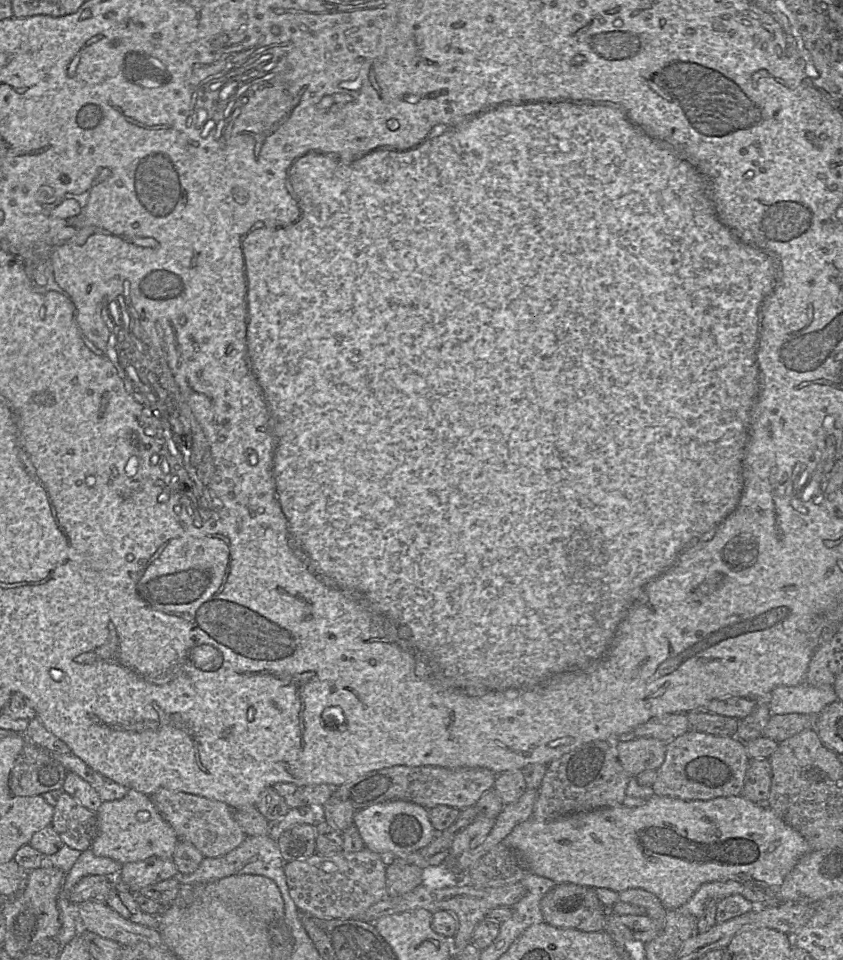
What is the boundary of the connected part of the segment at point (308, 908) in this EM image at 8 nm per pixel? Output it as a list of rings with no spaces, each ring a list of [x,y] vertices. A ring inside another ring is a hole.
[[[363,848],[358,852],[340,851],[334,855],[314,854],[285,865],[288,891],[300,913],[317,919],[361,918],[370,907],[388,897],[386,857]]]

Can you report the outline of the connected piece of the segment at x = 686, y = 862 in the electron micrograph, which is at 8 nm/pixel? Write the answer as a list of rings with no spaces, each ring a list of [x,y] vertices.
[[[653,794],[645,800],[643,805],[635,808],[629,808],[622,804],[614,805],[549,821],[539,821],[531,817],[517,824],[503,839],[502,843],[520,855],[530,873],[548,878],[556,884],[568,883],[592,889],[606,888],[617,893],[627,889],[640,888],[654,894],[668,909],[678,909],[689,901],[703,884],[716,881],[734,880],[741,884],[753,884],[764,891],[771,891],[776,894],[786,875],[801,857],[813,850],[808,841],[796,829],[788,825],[767,805],[754,803],[741,795],[717,797],[710,800],[685,801]]]

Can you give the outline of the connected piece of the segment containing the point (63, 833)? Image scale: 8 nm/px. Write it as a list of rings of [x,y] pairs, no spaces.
[[[63,792],[54,806],[51,827],[64,845],[81,853],[88,850],[97,834],[97,813]]]

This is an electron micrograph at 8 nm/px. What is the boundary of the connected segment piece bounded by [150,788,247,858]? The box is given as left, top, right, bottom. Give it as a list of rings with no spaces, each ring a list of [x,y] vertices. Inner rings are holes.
[[[166,788],[158,789],[150,795],[150,799],[171,825],[179,841],[193,844],[204,858],[217,858],[228,854],[239,847],[247,836],[235,820],[233,810],[223,802]]]

